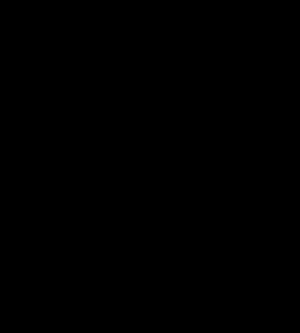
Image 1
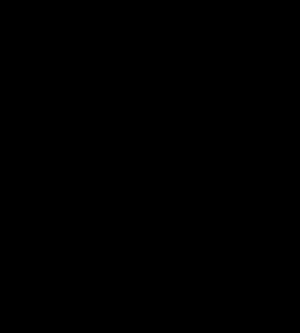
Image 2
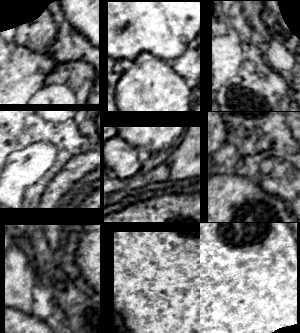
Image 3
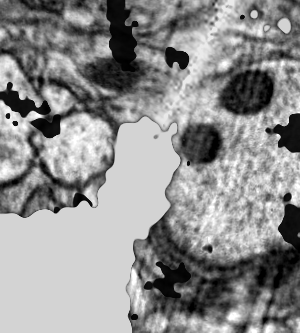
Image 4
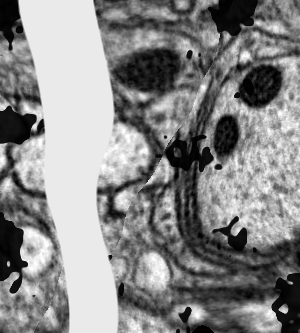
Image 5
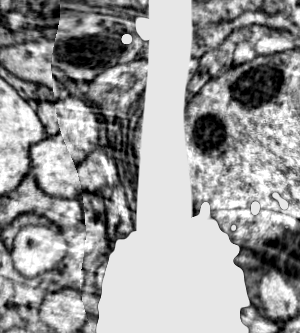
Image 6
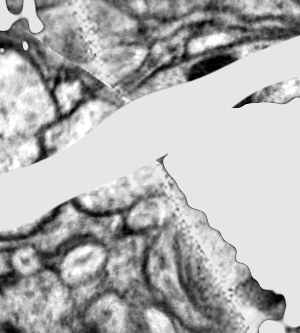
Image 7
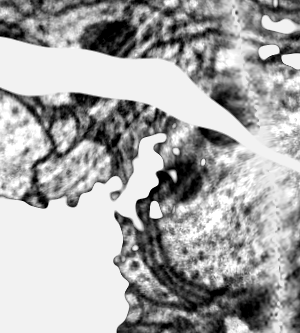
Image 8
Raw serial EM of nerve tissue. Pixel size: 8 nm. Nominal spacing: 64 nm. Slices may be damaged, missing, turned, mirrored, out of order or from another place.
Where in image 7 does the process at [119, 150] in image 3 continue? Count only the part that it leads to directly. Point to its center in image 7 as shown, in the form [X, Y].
[148, 212]

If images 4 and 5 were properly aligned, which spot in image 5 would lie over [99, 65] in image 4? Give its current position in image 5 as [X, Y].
[139, 63]

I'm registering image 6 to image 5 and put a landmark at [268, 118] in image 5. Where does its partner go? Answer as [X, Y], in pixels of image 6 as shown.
[267, 119]

